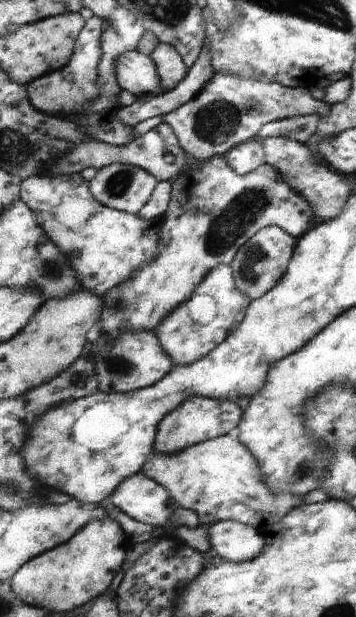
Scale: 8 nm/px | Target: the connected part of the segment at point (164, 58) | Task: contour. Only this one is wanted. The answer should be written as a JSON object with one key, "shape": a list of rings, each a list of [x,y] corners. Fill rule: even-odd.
{"shape":[[[160,43],[151,53],[153,63],[156,63],[157,75],[160,75],[161,91],[156,95],[173,91],[177,83],[187,75],[187,66],[183,65],[183,57],[172,45]]]}

